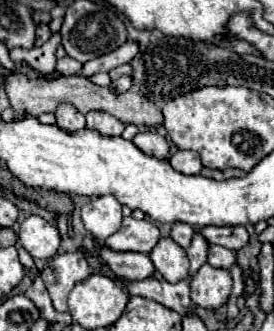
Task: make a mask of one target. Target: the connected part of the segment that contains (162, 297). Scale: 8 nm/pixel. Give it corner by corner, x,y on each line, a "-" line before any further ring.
153,277
141,279
141,281
125,281
125,289
129,295
141,295
145,299
157,301
181,315
193,311
193,301
189,297
189,283
179,281
179,283
167,283
167,281
157,281

